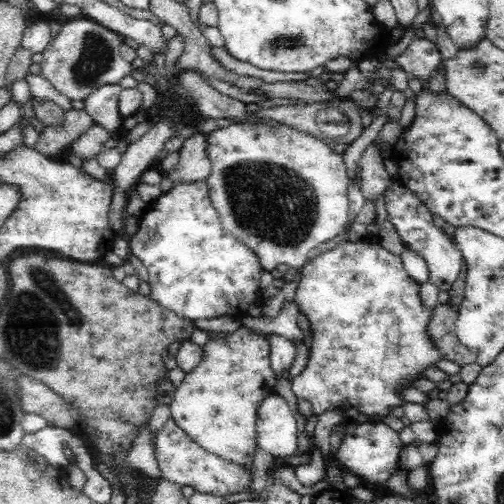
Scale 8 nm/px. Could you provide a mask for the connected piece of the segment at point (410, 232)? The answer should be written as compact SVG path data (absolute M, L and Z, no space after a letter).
M392 184L383 195L387 218L400 237L401 243L406 249L414 251L418 257L422 257L428 265L428 280L434 284L439 292L448 291L458 280L463 269L461 252L454 242L446 237L445 233L438 229L432 221L432 213L416 196L413 196L406 188L398 184Z

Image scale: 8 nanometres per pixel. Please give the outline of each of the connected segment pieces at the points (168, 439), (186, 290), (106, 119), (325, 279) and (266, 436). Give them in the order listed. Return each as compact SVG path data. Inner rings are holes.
M169 419L156 434L155 455L162 478L180 486L194 486L198 492L234 494L234 492L244 492L252 482L251 469L238 466L204 450L190 440L172 419Z
M207 179L198 182L178 182L172 180L172 189L162 192L160 197L148 205L139 218L139 229L132 236L114 232L114 238L126 237L130 254L134 255L149 274L150 298L178 316L195 320L210 320L229 316L240 319L248 314L248 307L259 306L262 302L260 277L263 268L254 251L241 240L223 230L219 214L210 201Z
M119 84L98 86L85 100L83 109L107 133L118 136L123 129L123 117L118 111L118 100L123 89Z
M358 241L356 244L339 243L332 250L316 255L303 266L301 274L295 303L312 322L314 338L304 372L291 380L292 392L297 399L310 401L313 412L318 415L332 406L344 406L341 424L346 427L380 423L380 418L390 414L390 406L404 404L398 398L398 388L410 386L412 380L420 378L420 368L428 368L440 360L440 353L427 334L430 311L420 303L419 284L408 276L400 258L392 256L382 246L368 246Z
M274 392L262 398L256 412L256 444L258 449L275 456L290 456L296 450L296 418L288 402Z

